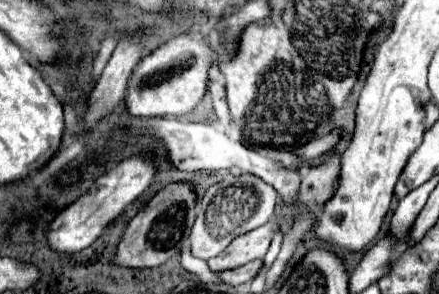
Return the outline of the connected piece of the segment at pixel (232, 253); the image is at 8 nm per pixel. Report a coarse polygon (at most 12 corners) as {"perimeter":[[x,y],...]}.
{"perimeter":[[278,219],[236,237],[212,261],[222,273],[264,257]]}

